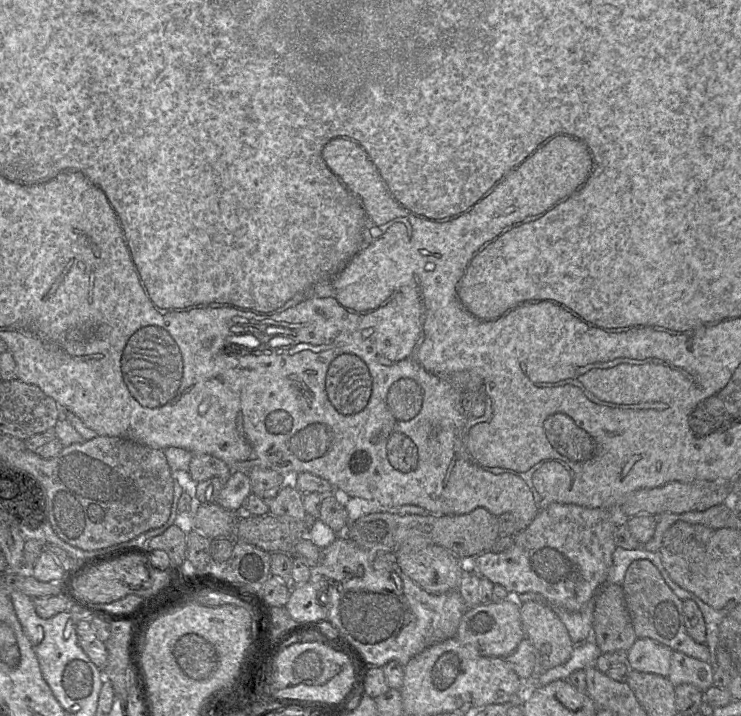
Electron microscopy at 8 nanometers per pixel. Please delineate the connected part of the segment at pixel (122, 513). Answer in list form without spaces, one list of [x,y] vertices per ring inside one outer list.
[[[97,435],[94,439],[86,440],[84,443],[75,443],[68,447],[64,447],[57,456],[50,459],[44,459],[37,453],[26,449],[4,459],[4,464],[10,468],[17,468],[20,471],[28,473],[38,481],[45,493],[48,521],[53,530],[62,540],[82,550],[98,550],[130,541],[147,531],[163,526],[168,521],[171,514],[174,497],[174,478],[165,453],[161,449],[153,449],[118,437]]]

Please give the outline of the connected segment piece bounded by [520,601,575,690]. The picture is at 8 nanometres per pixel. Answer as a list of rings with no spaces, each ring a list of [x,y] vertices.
[[[534,601],[520,605],[526,638],[536,650],[536,662],[528,690],[548,670],[566,663],[575,647],[568,631],[554,611]]]

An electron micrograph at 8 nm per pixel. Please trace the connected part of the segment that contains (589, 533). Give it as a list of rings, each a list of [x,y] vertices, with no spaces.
[[[551,504],[529,526],[511,536],[513,545],[509,549],[476,556],[475,573],[502,586],[510,596],[534,592],[557,607],[577,612],[606,582],[616,549],[614,529],[621,521],[611,509]]]

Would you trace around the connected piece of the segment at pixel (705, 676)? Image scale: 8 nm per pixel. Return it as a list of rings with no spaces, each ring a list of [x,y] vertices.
[[[673,651],[667,679],[675,688],[690,684],[704,693],[713,685],[713,668],[708,662]]]

